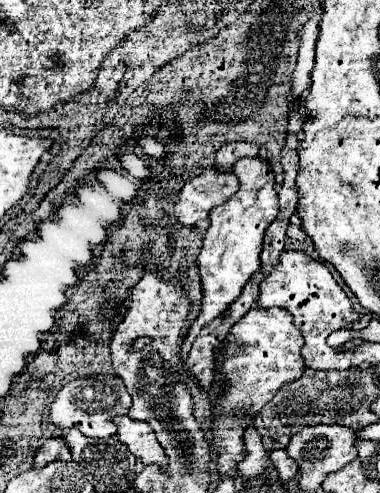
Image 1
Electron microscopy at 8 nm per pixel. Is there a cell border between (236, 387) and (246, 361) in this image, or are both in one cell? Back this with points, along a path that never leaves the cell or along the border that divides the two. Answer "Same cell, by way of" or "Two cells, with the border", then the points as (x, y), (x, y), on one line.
Same cell, by way of (252, 368)

